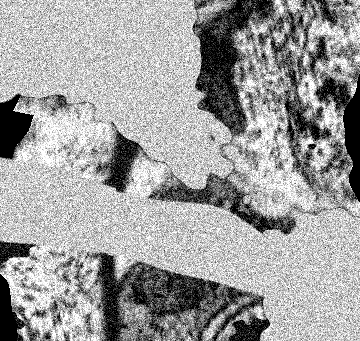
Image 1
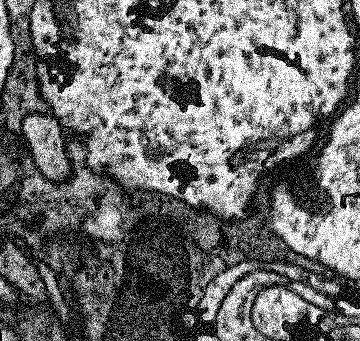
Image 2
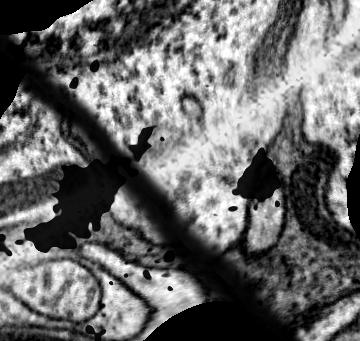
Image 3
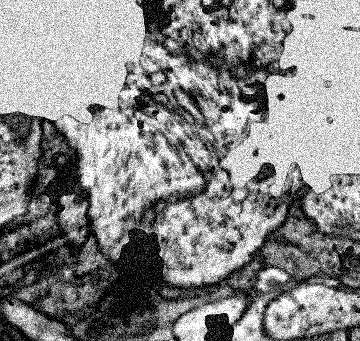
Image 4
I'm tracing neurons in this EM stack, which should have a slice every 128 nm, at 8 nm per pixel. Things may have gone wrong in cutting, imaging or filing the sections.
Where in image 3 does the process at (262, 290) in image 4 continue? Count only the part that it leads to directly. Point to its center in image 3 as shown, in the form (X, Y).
(162, 283)

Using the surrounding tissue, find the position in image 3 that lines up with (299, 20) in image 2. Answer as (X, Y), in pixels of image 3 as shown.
(51, 59)

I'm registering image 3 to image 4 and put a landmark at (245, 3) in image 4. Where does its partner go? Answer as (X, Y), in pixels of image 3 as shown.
(81, 25)

